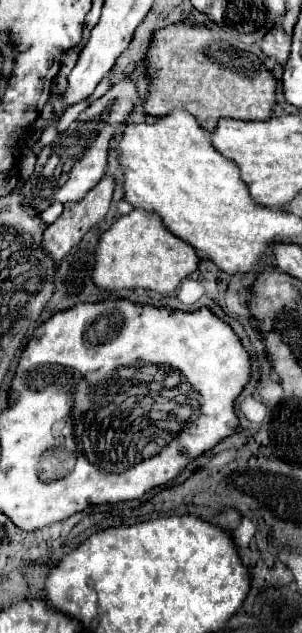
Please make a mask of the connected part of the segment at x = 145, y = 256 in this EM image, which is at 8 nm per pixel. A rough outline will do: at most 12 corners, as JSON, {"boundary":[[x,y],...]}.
{"boundary":[[132,210],[102,234],[92,278],[102,290],[170,294],[198,252]]}

